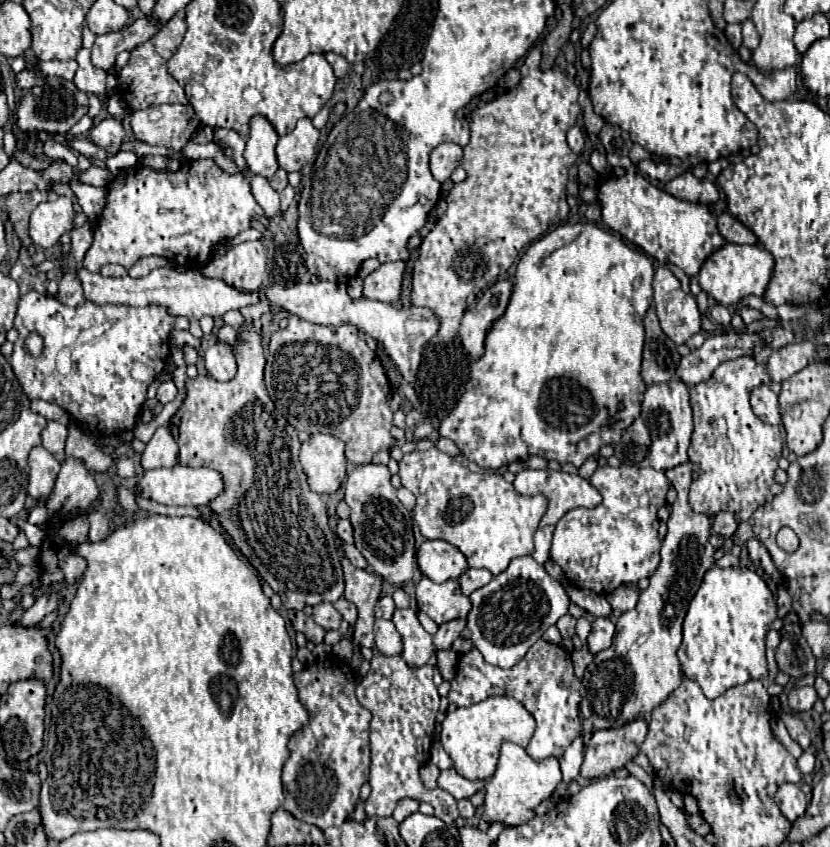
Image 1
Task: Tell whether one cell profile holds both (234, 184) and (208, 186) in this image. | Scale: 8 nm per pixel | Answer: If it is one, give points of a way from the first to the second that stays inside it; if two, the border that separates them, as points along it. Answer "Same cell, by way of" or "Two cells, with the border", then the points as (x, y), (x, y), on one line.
Same cell, by way of (221, 191)

